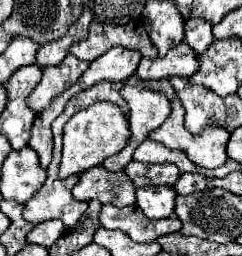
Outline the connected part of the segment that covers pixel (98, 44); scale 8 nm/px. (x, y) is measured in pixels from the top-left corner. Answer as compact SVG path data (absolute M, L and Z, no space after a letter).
M93 19L89 27L89 37L85 41L79 41L71 47L71 55L75 55L79 61L95 61L111 47L127 47L141 53L141 57L155 59L157 51L151 45L145 25L141 21L131 21L121 27L107 27Z

